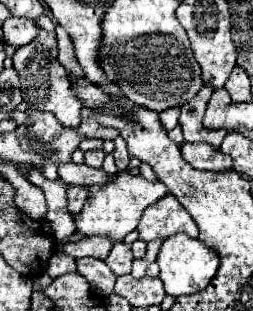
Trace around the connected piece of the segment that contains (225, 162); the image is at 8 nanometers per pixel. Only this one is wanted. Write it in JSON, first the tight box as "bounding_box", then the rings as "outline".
{"bounding_box":[181,143,231,171],"outline":[[[183,143],[181,145],[183,159],[191,163],[195,169],[205,171],[223,171],[231,169],[231,161],[221,151],[207,147],[207,143]]]}

